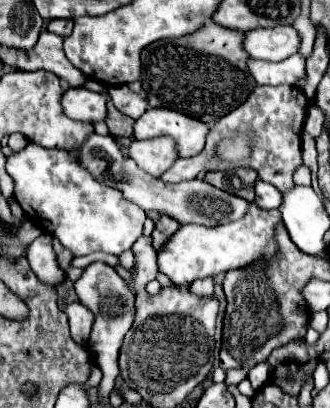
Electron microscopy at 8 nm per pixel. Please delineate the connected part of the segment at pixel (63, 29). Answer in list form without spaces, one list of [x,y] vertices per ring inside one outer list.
[[[53,19],[53,21],[49,21],[49,27],[47,27],[51,33],[57,33],[57,35],[61,35],[61,37],[67,37],[71,31],[73,31],[73,21],[65,21],[65,19],[61,19],[61,21],[57,21],[57,19]]]

